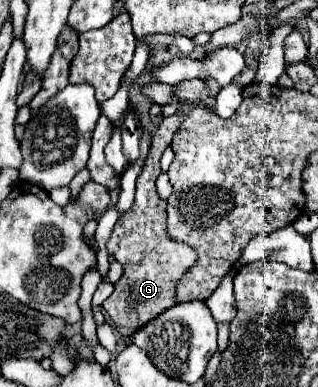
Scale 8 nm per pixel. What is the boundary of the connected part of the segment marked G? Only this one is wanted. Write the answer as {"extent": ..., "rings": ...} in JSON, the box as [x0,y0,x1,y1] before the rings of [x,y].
{"extent":[103,116,197,340],"rings":[[[169,116],[165,118],[155,136],[153,136],[153,146],[149,150],[149,156],[145,160],[145,166],[137,178],[137,194],[135,194],[135,204],[133,208],[123,214],[115,230],[107,242],[109,254],[115,256],[117,262],[123,264],[125,274],[121,280],[115,284],[113,294],[103,302],[103,310],[109,316],[109,320],[117,326],[117,330],[123,334],[127,340],[141,324],[153,320],[153,316],[159,316],[163,310],[171,308],[175,304],[175,284],[185,272],[185,268],[193,266],[197,260],[197,254],[193,254],[193,248],[181,242],[169,240],[165,234],[165,206],[167,202],[157,196],[155,190],[155,180],[161,172],[159,168],[159,158],[167,144],[173,138],[173,132],[177,130],[177,124],[181,124],[183,116]]]}

